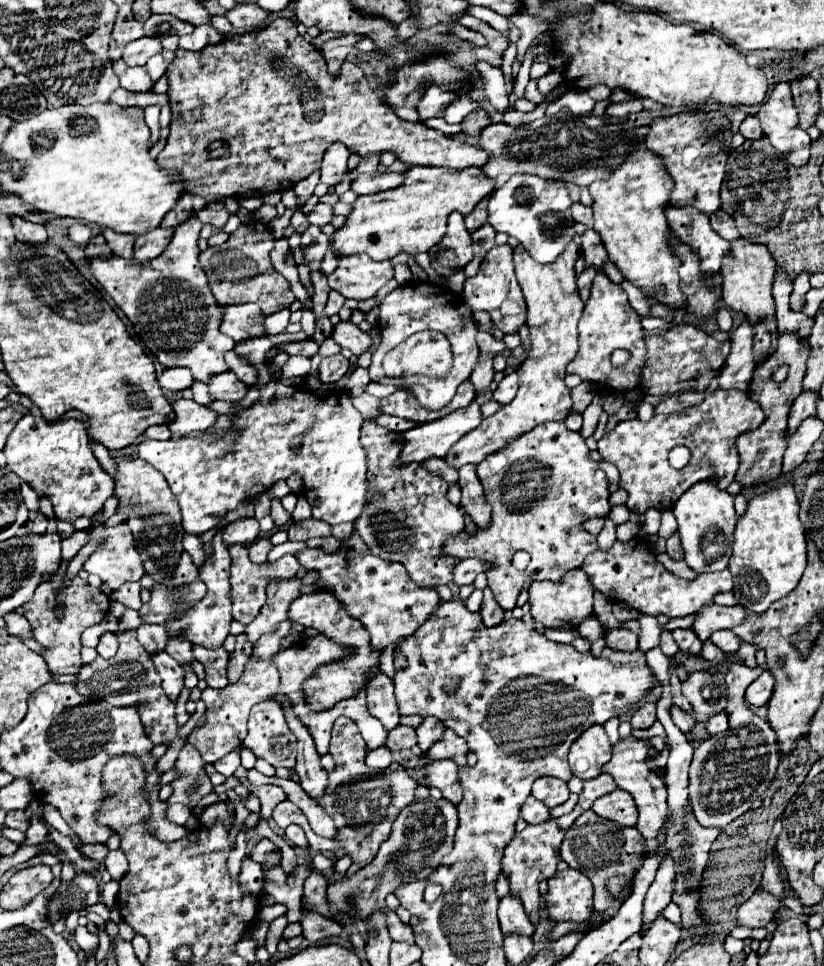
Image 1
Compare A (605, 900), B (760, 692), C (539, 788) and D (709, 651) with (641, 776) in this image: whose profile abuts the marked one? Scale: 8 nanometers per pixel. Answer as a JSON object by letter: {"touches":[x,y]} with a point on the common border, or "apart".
{"A":{"touches":[643,836]},"B":"apart","C":"apart","D":"apart"}

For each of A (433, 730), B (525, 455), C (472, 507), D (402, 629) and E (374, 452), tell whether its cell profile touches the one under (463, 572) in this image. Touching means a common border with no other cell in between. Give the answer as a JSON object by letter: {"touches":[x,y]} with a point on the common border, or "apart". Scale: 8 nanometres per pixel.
{"A":"apart","B":{"touches":[480,559]},"C":"apart","D":"apart","E":{"touches":[452,570]}}

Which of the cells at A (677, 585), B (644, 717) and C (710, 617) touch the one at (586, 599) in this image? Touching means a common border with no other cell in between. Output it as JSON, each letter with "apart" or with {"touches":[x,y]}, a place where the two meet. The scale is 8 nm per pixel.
{"A":{"touches":[588,577]},"B":"apart","C":"apart"}

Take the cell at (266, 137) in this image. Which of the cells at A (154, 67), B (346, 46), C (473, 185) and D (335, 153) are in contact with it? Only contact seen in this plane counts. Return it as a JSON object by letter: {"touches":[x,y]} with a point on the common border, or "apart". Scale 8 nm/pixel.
{"A":{"touches":[171,63]},"B":{"touches":[327,65]},"C":{"touches":[444,167]},"D":{"touches":[329,145]}}

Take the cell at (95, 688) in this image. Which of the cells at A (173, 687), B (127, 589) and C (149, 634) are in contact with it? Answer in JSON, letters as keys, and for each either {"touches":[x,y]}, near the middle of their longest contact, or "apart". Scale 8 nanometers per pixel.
{"A":{"touches":[160,680]},"B":{"touches":[131,608]},"C":{"touches":[139,641]}}

